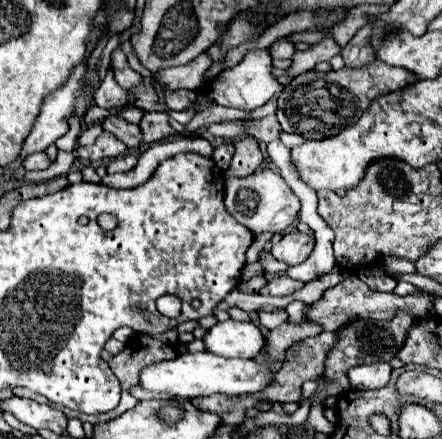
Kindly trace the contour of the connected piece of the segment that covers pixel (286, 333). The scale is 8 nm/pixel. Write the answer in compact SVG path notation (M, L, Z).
M303 320L299 324L293 324L293 322L283 322L281 326L277 326L275 330L267 332L267 356L269 360L275 364L275 362L283 362L285 358L285 350L303 340L303 338L309 338L309 336L317 336L321 334L323 328L317 324L317 322L309 322L309 320Z

